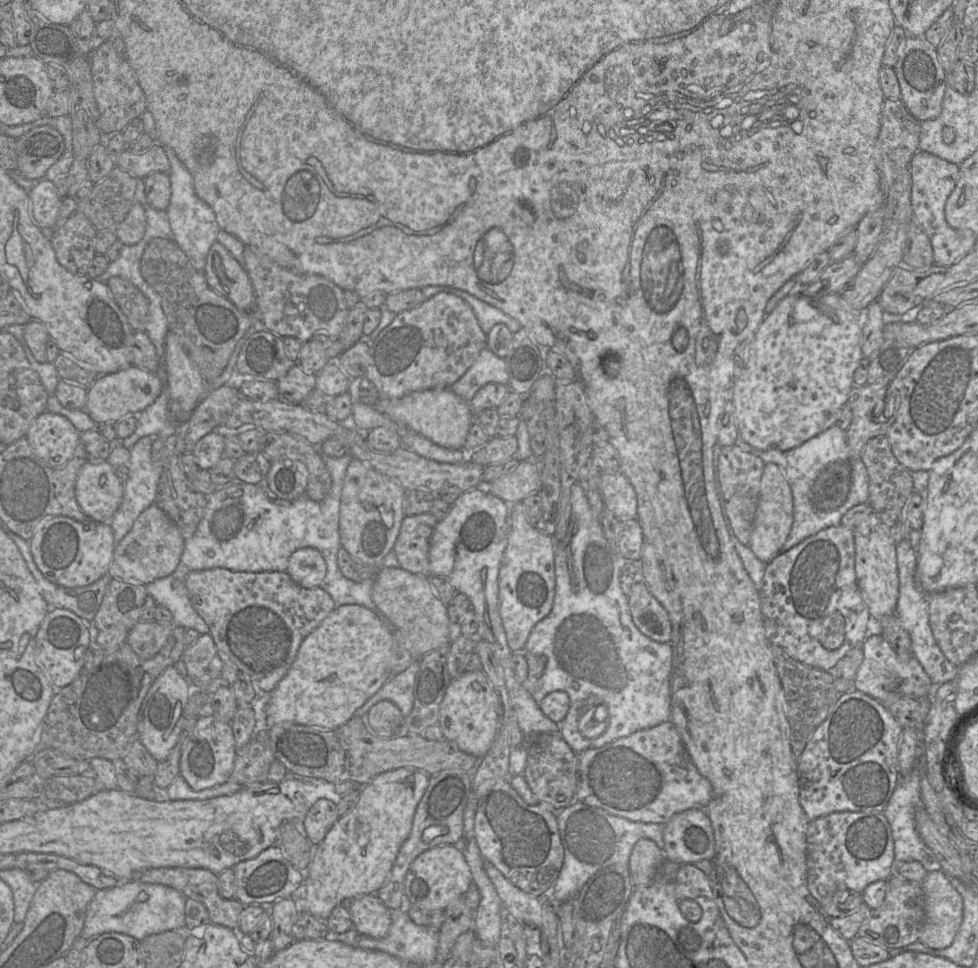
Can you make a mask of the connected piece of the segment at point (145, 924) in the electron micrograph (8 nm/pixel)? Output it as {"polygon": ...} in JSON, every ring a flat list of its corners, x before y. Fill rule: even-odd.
{"polygon":[[135,880,120,882,116,887,97,890,92,901,89,903,84,927,80,937,85,940,92,940,105,933,121,933,142,941,146,937,159,934,165,931,187,931,185,922,186,898,179,891,160,884,145,884],[140,893,146,893,148,898,145,902,136,902]]}

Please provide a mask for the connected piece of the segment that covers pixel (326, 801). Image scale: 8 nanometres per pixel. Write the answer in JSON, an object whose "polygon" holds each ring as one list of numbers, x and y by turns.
{"polygon":[[319,798,310,807,304,820,310,841,319,845,338,818,337,804,329,798]]}

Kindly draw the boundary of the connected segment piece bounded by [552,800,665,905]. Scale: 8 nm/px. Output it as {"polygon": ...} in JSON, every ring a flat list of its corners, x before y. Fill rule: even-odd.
{"polygon":[[580,801,556,812,559,833,564,848,564,861,554,883,552,899,559,905,573,900,584,884,599,870,613,864,629,865,634,845,640,839,650,839,663,850,665,824,634,822,609,814,603,809,587,806]]}

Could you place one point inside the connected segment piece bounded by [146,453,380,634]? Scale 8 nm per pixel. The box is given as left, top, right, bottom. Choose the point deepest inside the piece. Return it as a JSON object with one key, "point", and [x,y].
{"point":[242,530]}

